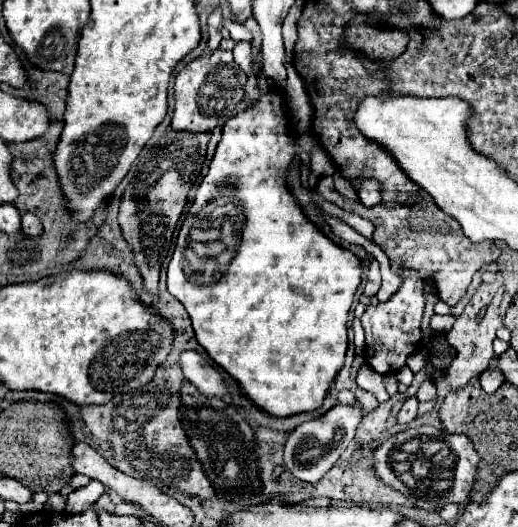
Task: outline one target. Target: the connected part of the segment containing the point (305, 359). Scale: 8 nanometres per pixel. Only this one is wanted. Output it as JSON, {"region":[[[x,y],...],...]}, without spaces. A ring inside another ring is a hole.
{"region":[[[269,86],[267,92],[261,92],[261,96],[257,100],[253,100],[243,112],[235,114],[233,118],[229,118],[223,126],[221,132],[221,140],[215,148],[213,160],[209,164],[209,172],[203,178],[203,182],[197,188],[197,196],[189,208],[189,214],[183,220],[183,226],[179,230],[177,236],[177,244],[175,244],[175,252],[171,256],[171,262],[167,266],[167,288],[169,292],[185,306],[185,310],[191,316],[193,322],[193,330],[197,334],[197,342],[209,352],[209,356],[229,372],[229,376],[233,376],[239,384],[241,390],[265,412],[273,414],[273,416],[291,416],[297,412],[311,412],[315,408],[319,408],[323,404],[323,398],[329,390],[329,382],[335,378],[335,374],[343,368],[343,358],[347,352],[347,314],[349,308],[353,304],[353,296],[361,284],[361,274],[363,274],[363,262],[349,250],[341,248],[339,244],[335,244],[333,240],[329,240],[303,212],[303,208],[299,206],[297,198],[293,196],[293,192],[287,186],[287,174],[291,168],[291,162],[295,160],[295,134],[291,132],[291,118],[289,118],[289,106],[287,106],[287,98],[283,94],[281,88],[277,86]],[[219,184],[233,184],[237,188],[235,196],[225,194],[225,188],[217,188]],[[213,226],[225,226],[225,246],[219,246],[219,242],[209,244],[201,242],[199,238],[199,230],[209,230]]]}

